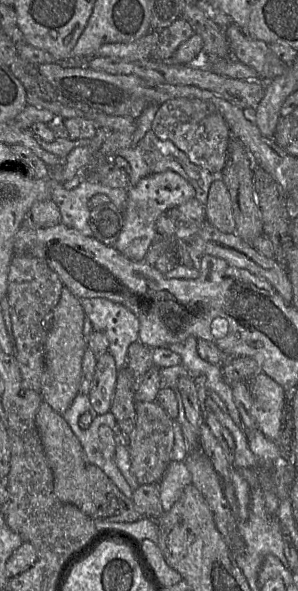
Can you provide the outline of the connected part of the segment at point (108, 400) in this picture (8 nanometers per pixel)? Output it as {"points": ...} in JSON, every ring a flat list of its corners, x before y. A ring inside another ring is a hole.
{"points":[[109,352,98,358,88,394,94,414,104,415,110,412,118,372,115,360]]}

